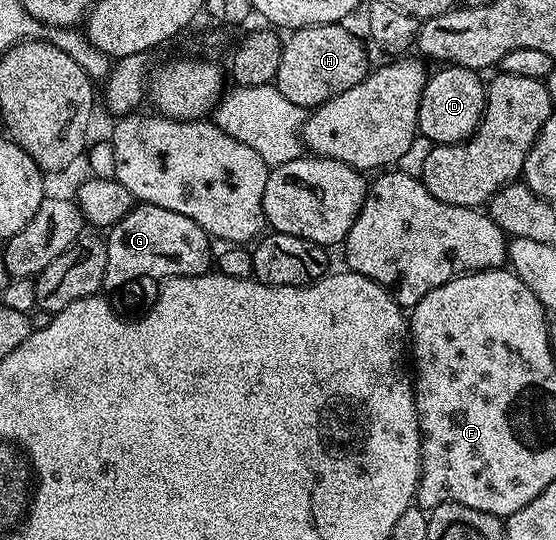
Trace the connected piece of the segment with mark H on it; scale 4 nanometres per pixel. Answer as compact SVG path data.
M325 23L315 27L299 27L282 45L280 69L276 80L280 93L289 101L307 109L319 107L332 97L352 89L366 78L366 51L362 43L342 23Z

